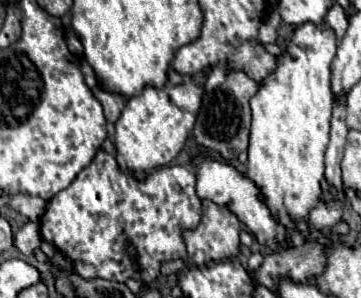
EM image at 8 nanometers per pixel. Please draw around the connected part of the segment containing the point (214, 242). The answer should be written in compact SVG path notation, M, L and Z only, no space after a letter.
M203 200L203 216L199 226L195 230L183 230L189 266L196 266L190 257L193 250L201 250L199 253L194 252L194 256L199 255L199 261L203 261L203 264L235 256L239 248L239 230L241 222L233 212L229 212L229 208L213 204L211 200Z

